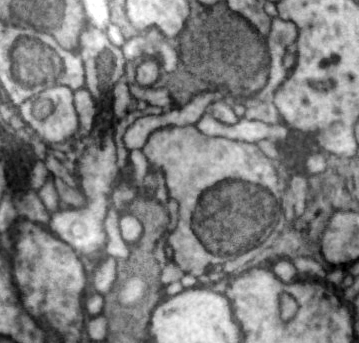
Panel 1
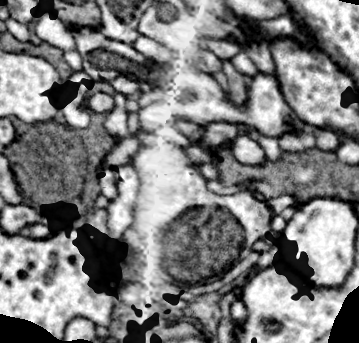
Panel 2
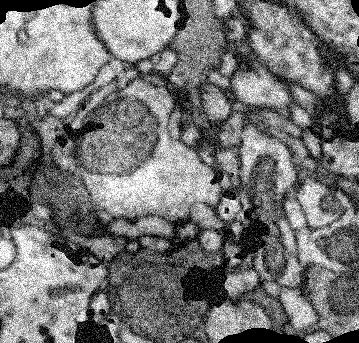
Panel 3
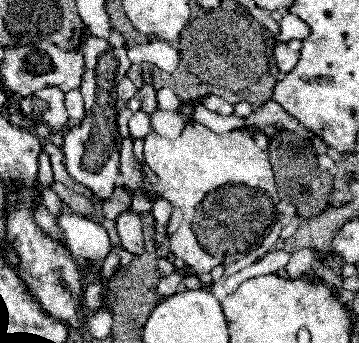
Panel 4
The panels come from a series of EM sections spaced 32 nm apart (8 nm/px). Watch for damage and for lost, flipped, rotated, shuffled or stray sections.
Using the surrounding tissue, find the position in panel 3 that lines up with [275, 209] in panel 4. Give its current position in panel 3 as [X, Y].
[78, 156]

